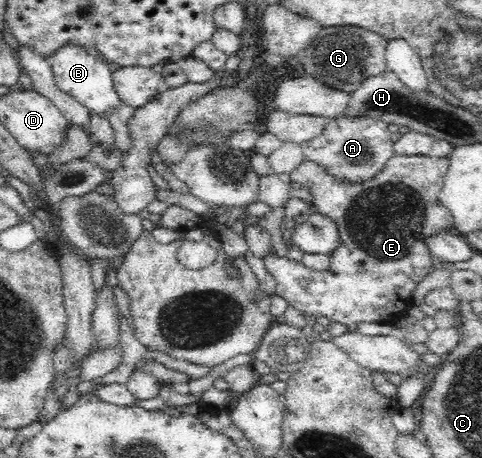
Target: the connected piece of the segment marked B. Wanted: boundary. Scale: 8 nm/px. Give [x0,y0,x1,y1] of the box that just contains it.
[51,42,122,117]

